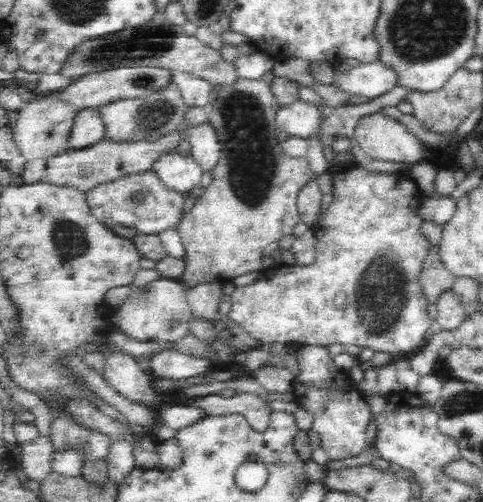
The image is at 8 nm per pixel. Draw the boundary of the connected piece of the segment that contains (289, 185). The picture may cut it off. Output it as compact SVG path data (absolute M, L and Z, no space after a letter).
M237 76L235 82L220 87L215 94L215 100L210 102L206 106L206 113L208 123L213 127L216 132L216 137L219 143L219 158L215 163L215 166L211 168L211 182L209 186L203 188L203 194L197 197L195 202L193 202L193 207L182 216L181 220L178 222L176 227L178 234L182 238L182 243L187 251L185 260L185 272L179 280L185 282L186 286L193 286L196 282L213 280L213 279L223 279L231 281L236 276L241 276L242 274L247 274L247 272L258 272L260 273L263 269L263 250L270 243L277 242L282 236L292 235L293 228L299 224L301 221L301 215L298 211L297 198L301 190L305 186L311 184L311 182L317 180L319 173L315 169L309 166L309 163L303 158L293 158L289 156L282 148L280 143L276 140L276 126L274 125L275 110L279 108L280 104L276 100L275 93L273 93L273 87L271 83L267 82L265 78L243 78Z

